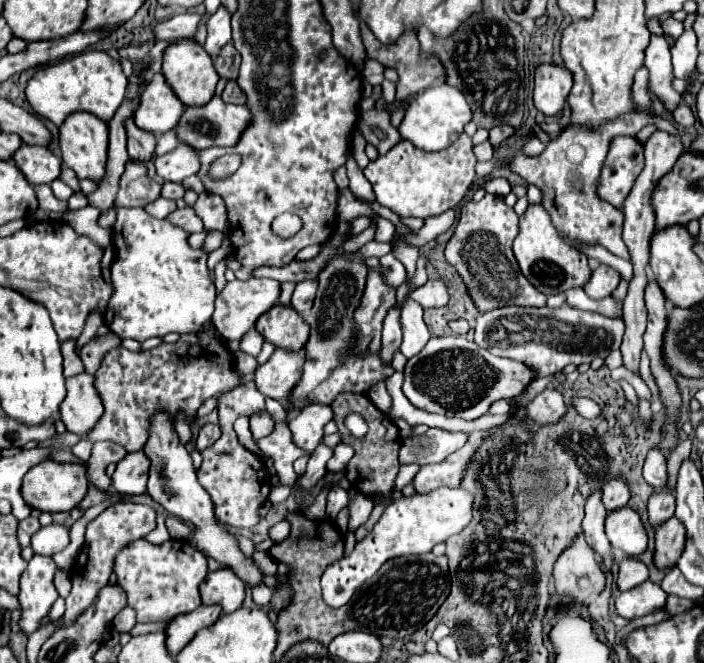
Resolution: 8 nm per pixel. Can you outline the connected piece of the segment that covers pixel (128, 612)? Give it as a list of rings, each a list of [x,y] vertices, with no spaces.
[[[131,606],[123,608],[115,618],[113,618],[113,626],[119,632],[129,632],[135,626],[135,610]]]

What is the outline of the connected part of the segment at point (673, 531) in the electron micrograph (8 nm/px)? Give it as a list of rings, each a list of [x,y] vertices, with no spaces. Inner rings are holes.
[[[675,516],[669,518],[661,528],[655,528],[655,564],[667,570],[677,564],[685,544],[685,526]]]

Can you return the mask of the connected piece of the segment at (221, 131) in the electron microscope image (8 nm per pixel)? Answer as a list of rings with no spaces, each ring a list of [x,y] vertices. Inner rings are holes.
[[[213,96],[213,100],[207,106],[201,108],[185,108],[177,132],[179,138],[197,148],[213,148],[213,146],[233,146],[237,140],[241,140],[241,132],[249,126],[249,108],[247,106],[237,106],[237,104],[225,104],[219,96]]]

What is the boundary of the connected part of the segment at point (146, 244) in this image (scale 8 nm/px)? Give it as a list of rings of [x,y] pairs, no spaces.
[[[119,208],[117,222],[113,226],[113,248],[115,260],[111,264],[111,284],[115,294],[109,300],[109,308],[105,314],[107,328],[119,338],[131,338],[137,342],[145,342],[155,336],[165,336],[169,332],[187,334],[199,332],[201,324],[211,320],[213,300],[215,300],[215,282],[207,268],[207,252],[193,250],[187,242],[189,234],[167,220],[157,220],[149,216],[143,208]]]

